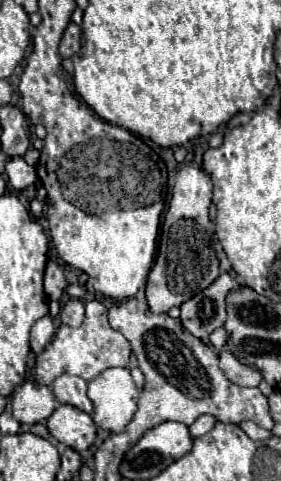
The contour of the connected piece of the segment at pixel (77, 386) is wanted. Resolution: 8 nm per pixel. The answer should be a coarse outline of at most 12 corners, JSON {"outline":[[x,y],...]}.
{"outline":[[61,374],[53,382],[59,404],[71,404],[87,414],[87,382]]}

